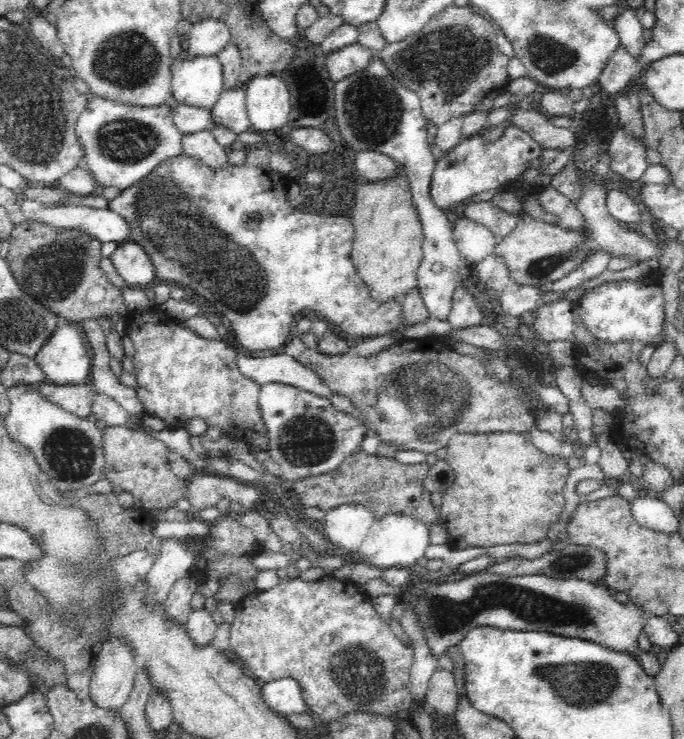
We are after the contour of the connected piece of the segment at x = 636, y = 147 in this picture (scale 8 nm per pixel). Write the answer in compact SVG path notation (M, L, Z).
M622 125L613 133L609 146L611 173L617 174L626 183L636 184L646 172L649 162L646 158L648 145L644 140L627 134Z

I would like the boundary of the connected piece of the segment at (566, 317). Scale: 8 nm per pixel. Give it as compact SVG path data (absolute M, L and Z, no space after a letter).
M562 298L556 302L546 304L540 302L538 306L534 306L534 324L532 324L533 332L539 334L544 340L552 342L552 340L566 340L574 345L574 317L576 315L577 301L570 298Z

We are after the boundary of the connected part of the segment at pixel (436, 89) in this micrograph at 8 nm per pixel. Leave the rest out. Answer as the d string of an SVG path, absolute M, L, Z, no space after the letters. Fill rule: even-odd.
M468 5L447 6L422 30L375 54L406 89L419 97L429 126L440 128L452 118L465 118L472 113L490 114L494 98L508 91L510 84L507 66L511 58L498 45L491 18Z

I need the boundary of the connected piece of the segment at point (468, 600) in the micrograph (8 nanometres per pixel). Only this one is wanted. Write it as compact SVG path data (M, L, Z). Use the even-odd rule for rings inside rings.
M473 574L456 582L446 584L432 584L424 588L424 596L412 598L416 610L420 612L420 620L415 620L421 628L423 644L426 644L431 656L441 658L446 648L459 644L459 642L477 626L492 626L502 630L542 630L553 631L554 634L565 635L566 638L592 639L602 646L612 647L616 651L630 651L641 658L642 669L650 677L655 677L661 670L657 654L644 651L637 645L637 636L642 632L650 614L645 608L630 600L626 605L619 604L614 598L614 593L606 586L597 582L590 582L578 578L557 578L542 574L504 576L502 574Z

